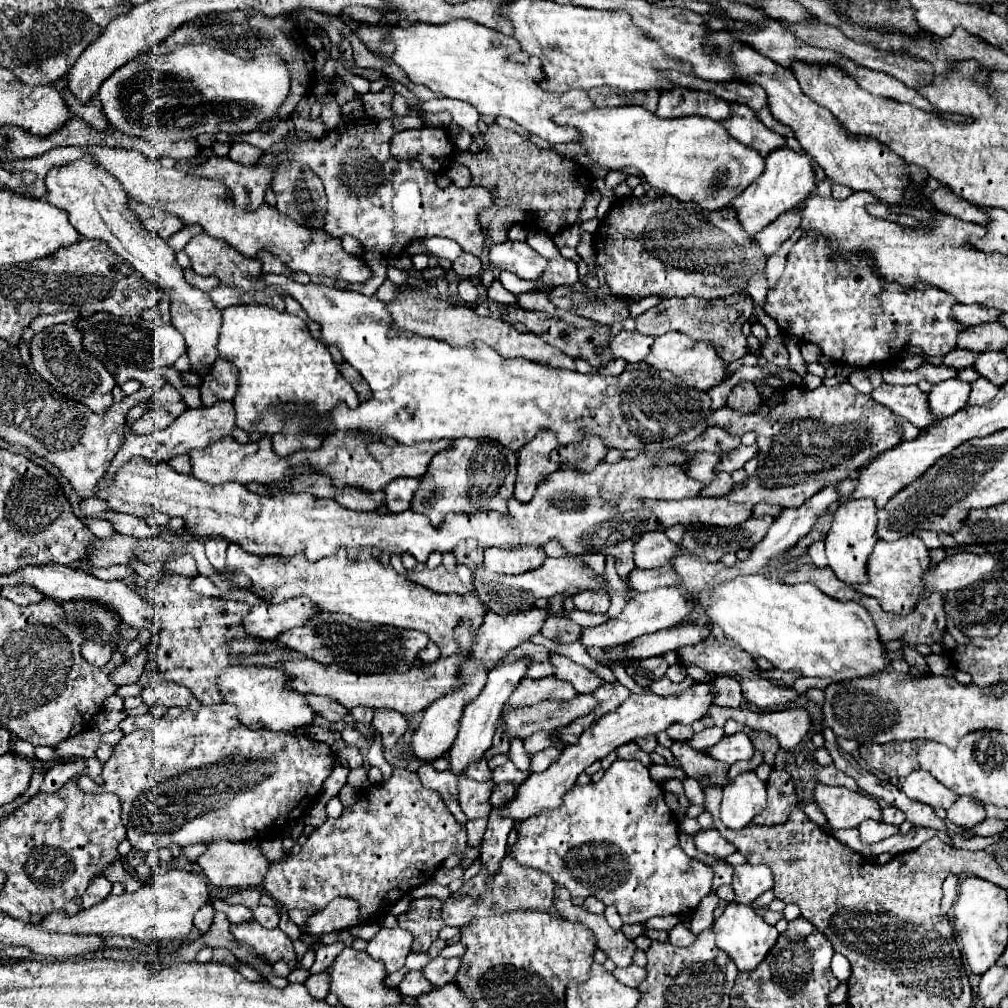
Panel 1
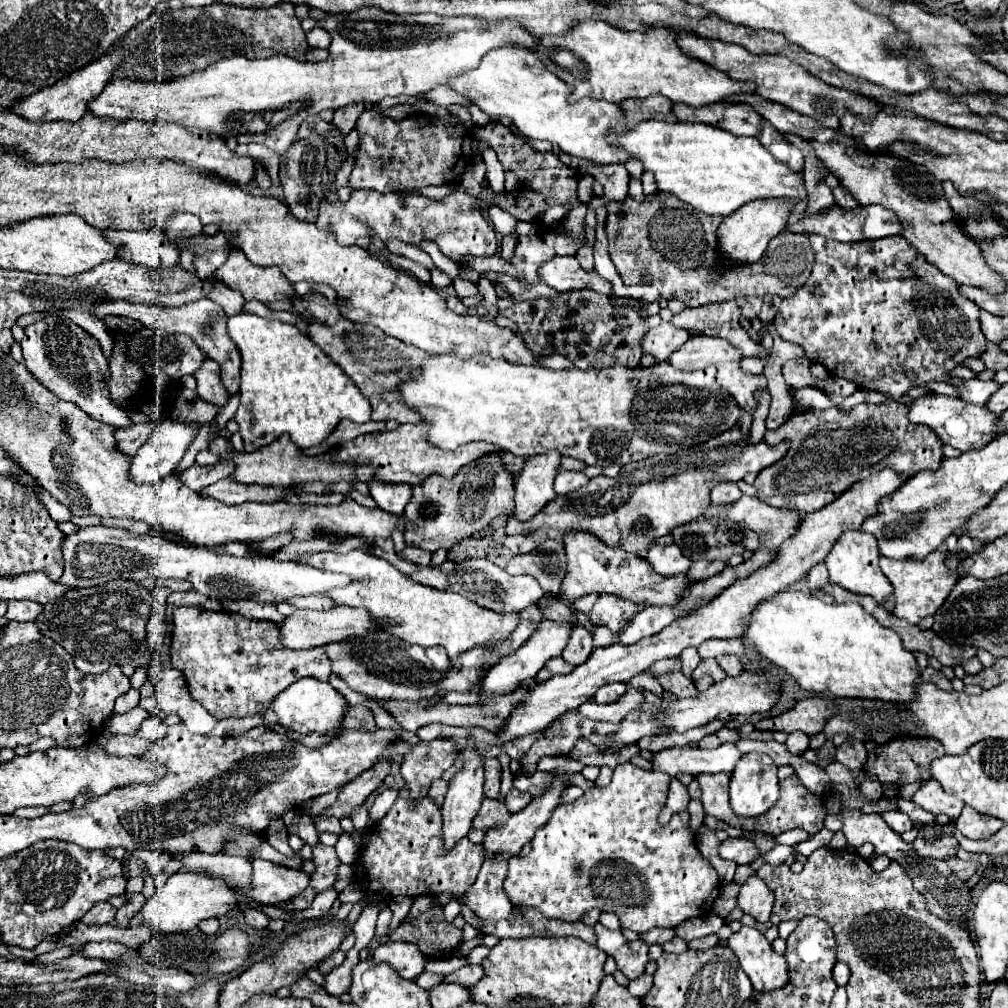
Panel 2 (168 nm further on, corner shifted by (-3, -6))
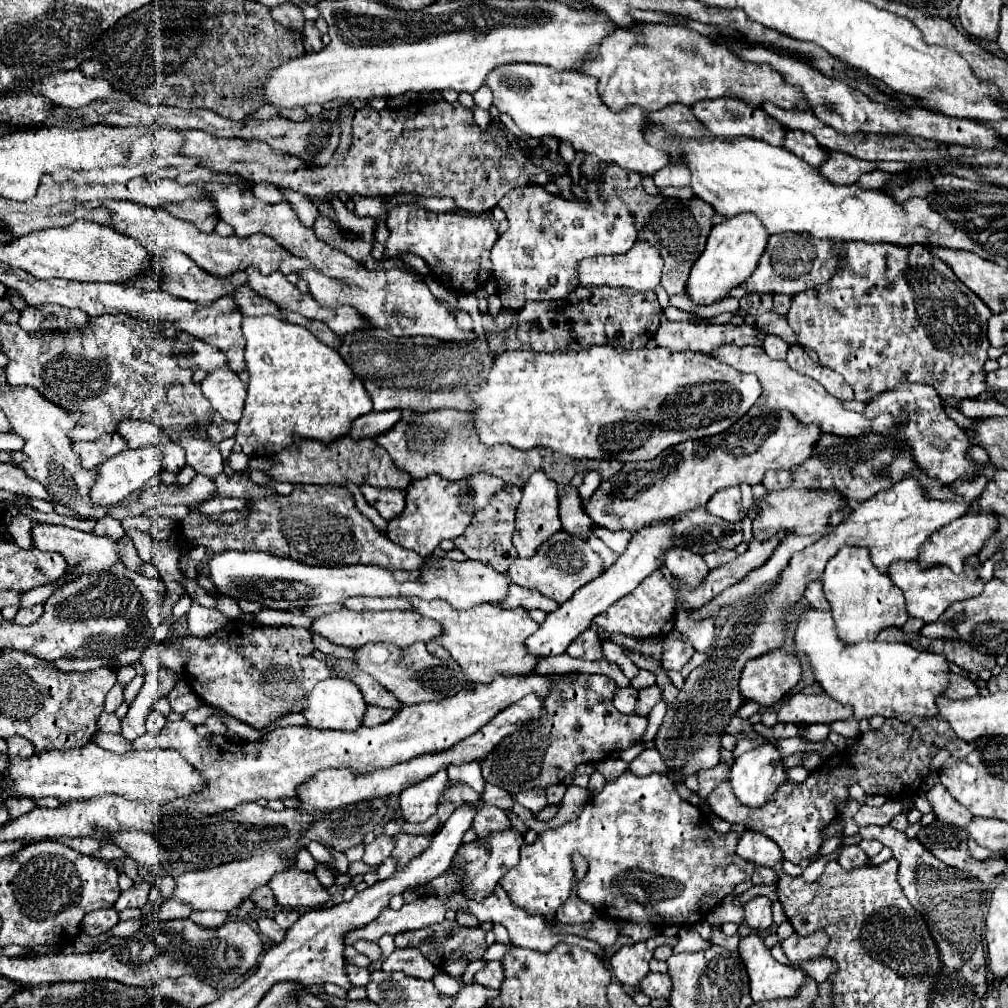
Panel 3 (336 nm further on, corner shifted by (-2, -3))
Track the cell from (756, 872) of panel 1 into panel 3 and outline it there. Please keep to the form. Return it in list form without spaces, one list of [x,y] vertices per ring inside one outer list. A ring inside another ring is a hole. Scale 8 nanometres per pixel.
[[[757,895],[745,905],[745,925],[749,925],[751,929],[769,929],[773,925],[769,897]]]

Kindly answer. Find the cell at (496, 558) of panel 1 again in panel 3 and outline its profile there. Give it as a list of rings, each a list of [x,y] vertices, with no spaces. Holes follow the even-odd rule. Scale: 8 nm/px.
[[[551,539],[551,541],[541,543],[539,551],[531,559],[517,557],[511,563],[507,573],[513,583],[517,583],[521,587],[537,589],[543,595],[555,599],[557,603],[565,603],[565,599],[569,599],[579,587],[583,587],[585,583],[589,583],[591,579],[595,579],[601,573],[601,559],[581,539],[573,539],[573,543],[569,539],[563,539],[563,541]]]

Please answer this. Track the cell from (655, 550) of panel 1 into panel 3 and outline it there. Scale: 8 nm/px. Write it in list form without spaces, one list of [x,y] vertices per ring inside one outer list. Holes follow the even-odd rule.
[[[673,547],[673,549],[665,551],[663,553],[663,565],[673,575],[677,575],[683,583],[687,583],[691,587],[699,585],[709,571],[699,553],[693,553],[693,551],[681,549],[681,547]]]

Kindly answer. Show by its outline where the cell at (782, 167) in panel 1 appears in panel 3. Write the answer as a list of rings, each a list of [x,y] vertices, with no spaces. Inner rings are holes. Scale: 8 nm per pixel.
[[[739,213],[735,217],[725,219],[723,223],[713,225],[711,235],[707,239],[707,247],[691,269],[687,281],[687,295],[697,305],[711,305],[721,301],[733,287],[741,285],[755,271],[759,257],[765,251],[767,239],[767,227],[763,227],[763,221],[753,213]]]

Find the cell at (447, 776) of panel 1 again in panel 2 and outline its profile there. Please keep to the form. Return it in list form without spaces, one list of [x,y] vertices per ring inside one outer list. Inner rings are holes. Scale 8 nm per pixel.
[[[440,780],[440,782],[434,782],[434,784],[432,784],[432,802],[434,802],[438,808],[442,806],[447,790],[448,782],[446,782],[446,780]]]

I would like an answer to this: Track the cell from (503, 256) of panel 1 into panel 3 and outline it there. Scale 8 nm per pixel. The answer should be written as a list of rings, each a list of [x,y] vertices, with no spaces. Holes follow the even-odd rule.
[[[637,241],[631,251],[623,255],[605,255],[605,257],[589,257],[577,263],[577,283],[581,287],[631,287],[635,291],[647,291],[655,289],[661,279],[661,269],[663,269],[663,259],[655,247],[649,243]]]

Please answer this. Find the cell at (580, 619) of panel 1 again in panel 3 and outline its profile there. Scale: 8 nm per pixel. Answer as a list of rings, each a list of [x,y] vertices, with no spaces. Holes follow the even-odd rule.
[[[515,583],[509,585],[509,595],[507,599],[501,603],[501,607],[523,607],[523,609],[541,609],[545,613],[555,611],[559,605],[553,599],[547,599],[545,595],[539,595],[539,591],[535,589],[527,589],[527,587],[519,587]]]

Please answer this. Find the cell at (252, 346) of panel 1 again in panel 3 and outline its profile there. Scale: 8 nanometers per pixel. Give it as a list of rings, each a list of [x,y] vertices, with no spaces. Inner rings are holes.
[[[263,315],[245,317],[241,331],[247,341],[245,363],[249,387],[235,439],[245,455],[273,455],[289,447],[293,437],[331,443],[347,435],[353,419],[373,411],[373,403],[361,379],[335,349],[323,345],[305,327]]]

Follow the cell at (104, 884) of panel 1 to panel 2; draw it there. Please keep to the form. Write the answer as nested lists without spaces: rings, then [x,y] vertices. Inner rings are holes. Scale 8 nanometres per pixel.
[[[98,902],[96,906],[92,906],[92,910],[88,910],[82,918],[84,924],[112,924],[116,916],[116,908],[112,908],[112,904],[108,902]]]

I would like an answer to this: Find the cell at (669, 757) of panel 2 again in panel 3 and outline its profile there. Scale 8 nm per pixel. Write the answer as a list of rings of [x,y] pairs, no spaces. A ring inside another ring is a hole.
[[[645,749],[637,759],[633,759],[629,763],[631,773],[635,775],[649,775],[649,773],[667,773],[667,775],[675,775],[677,769],[667,765],[667,761],[663,757],[659,757],[657,749]]]

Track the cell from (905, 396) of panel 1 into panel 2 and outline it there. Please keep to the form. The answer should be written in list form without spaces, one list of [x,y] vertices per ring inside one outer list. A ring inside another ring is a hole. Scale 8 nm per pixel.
[[[934,396],[934,398],[914,400],[914,404],[908,412],[908,418],[914,424],[930,426],[932,430],[936,430],[936,434],[940,436],[940,440],[944,444],[950,444],[950,446],[958,448],[960,452],[980,450],[1000,434],[998,416],[994,412],[990,412],[986,406],[962,402],[958,398],[948,398],[948,396]]]

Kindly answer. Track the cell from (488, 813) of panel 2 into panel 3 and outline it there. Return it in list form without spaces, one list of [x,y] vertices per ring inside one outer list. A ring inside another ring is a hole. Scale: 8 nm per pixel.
[[[481,805],[473,819],[473,831],[479,837],[487,837],[493,831],[503,831],[509,827],[511,827],[511,821],[505,815],[505,811],[499,811],[497,807],[489,807],[489,805]]]

